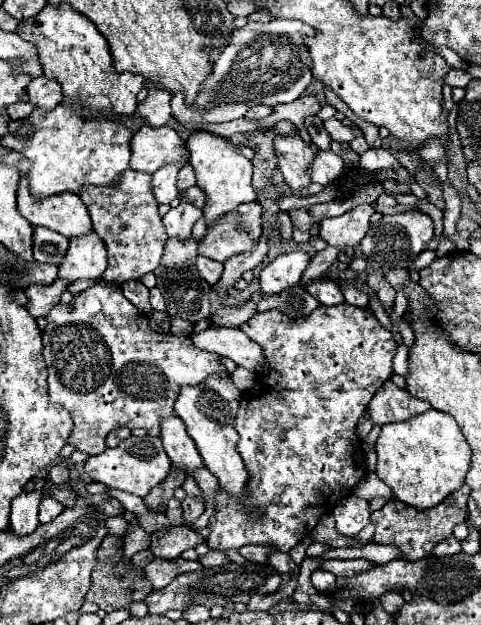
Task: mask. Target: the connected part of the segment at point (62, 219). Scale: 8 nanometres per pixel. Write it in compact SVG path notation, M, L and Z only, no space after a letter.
M21 177L17 189L17 209L31 223L49 227L65 237L87 235L91 227L91 217L87 207L75 193L59 193L45 199L35 199L29 193L27 177Z

